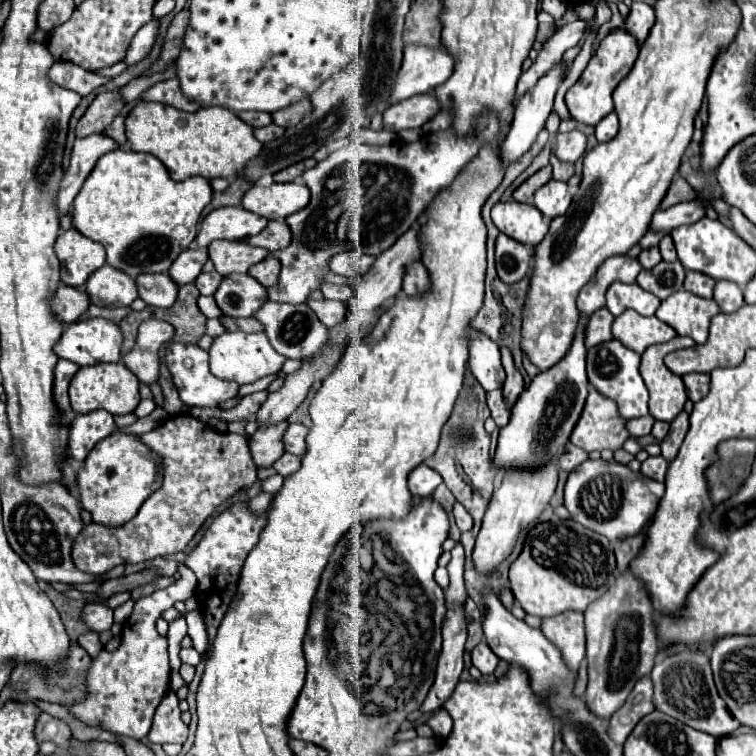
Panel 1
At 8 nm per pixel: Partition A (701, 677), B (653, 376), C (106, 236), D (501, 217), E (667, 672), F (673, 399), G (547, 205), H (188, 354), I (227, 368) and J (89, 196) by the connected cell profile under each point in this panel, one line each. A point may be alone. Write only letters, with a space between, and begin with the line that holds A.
A E
B F
C J
D
G
H
I

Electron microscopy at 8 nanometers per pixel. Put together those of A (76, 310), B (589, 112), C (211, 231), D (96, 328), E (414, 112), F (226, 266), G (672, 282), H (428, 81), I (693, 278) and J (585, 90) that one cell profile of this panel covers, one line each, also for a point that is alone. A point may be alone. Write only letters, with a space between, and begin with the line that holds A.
A
B J
C
D
E
F
G
H
I

